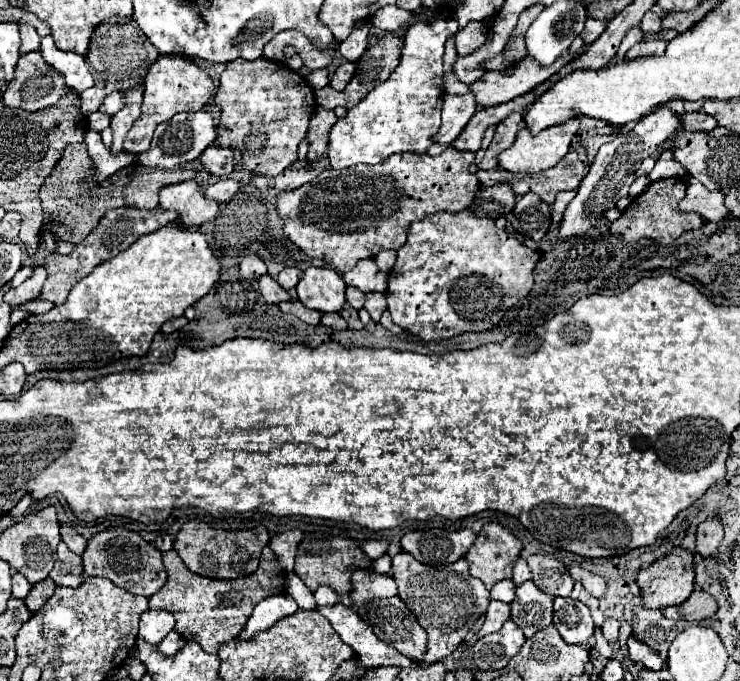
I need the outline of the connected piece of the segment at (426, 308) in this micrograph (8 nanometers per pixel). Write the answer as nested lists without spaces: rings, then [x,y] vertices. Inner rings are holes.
[[[470,209],[466,211],[458,211],[458,213],[450,213],[450,211],[438,211],[434,215],[428,215],[420,221],[414,221],[408,229],[408,241],[406,245],[398,251],[398,261],[394,265],[394,269],[390,271],[390,285],[388,285],[388,291],[386,291],[386,297],[388,297],[388,311],[392,313],[392,321],[406,329],[408,333],[420,337],[422,341],[444,341],[444,339],[452,339],[456,335],[462,335],[462,333],[480,333],[480,331],[488,331],[492,327],[496,327],[506,311],[510,311],[514,307],[514,303],[518,303],[524,295],[528,295],[528,291],[532,289],[534,285],[534,267],[540,259],[540,253],[534,251],[534,249],[528,249],[522,241],[518,241],[514,235],[510,235],[508,231],[504,229],[498,229],[494,225],[492,219],[480,219],[476,217]]]

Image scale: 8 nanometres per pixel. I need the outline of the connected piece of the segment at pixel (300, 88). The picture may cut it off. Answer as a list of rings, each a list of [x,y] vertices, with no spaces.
[[[260,57],[256,61],[238,59],[226,65],[220,75],[220,87],[216,91],[214,103],[222,107],[220,125],[218,125],[218,141],[216,145],[230,145],[232,149],[240,149],[242,153],[242,169],[252,171],[256,175],[278,175],[288,169],[298,159],[298,145],[308,131],[308,121],[316,111],[314,89],[300,73],[292,71],[284,63]]]

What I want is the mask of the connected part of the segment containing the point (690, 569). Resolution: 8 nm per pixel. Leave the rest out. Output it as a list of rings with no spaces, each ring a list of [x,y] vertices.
[[[676,547],[666,557],[640,569],[636,583],[646,609],[666,609],[684,603],[694,589],[694,555]]]

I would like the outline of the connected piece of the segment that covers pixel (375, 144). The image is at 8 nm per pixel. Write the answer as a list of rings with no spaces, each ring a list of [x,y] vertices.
[[[438,14],[437,20],[430,22],[418,22],[410,26],[404,38],[404,49],[400,65],[394,69],[394,73],[380,83],[376,89],[368,93],[368,97],[358,103],[354,109],[348,111],[348,117],[338,119],[338,123],[330,131],[330,143],[328,143],[328,159],[334,169],[352,167],[356,163],[376,165],[384,161],[386,157],[394,153],[426,153],[426,149],[434,143],[430,137],[436,133],[440,125],[440,111],[442,111],[442,55],[444,55],[444,43],[450,35],[458,31],[458,24],[450,14]]]

